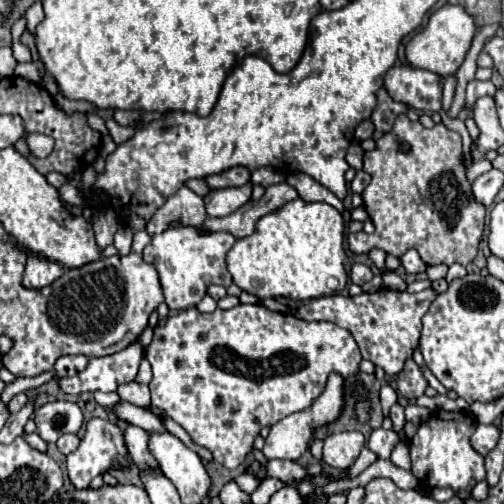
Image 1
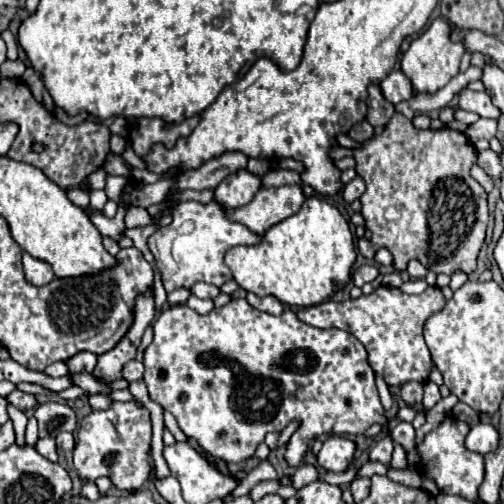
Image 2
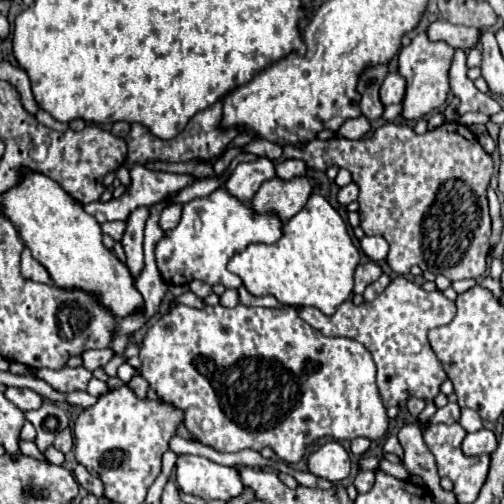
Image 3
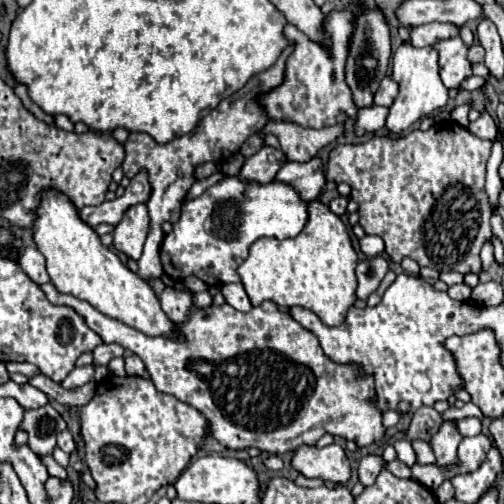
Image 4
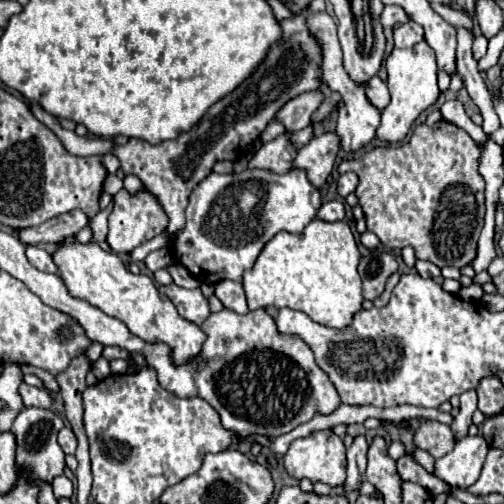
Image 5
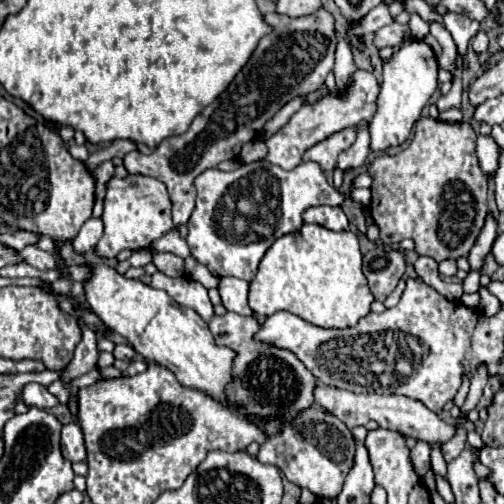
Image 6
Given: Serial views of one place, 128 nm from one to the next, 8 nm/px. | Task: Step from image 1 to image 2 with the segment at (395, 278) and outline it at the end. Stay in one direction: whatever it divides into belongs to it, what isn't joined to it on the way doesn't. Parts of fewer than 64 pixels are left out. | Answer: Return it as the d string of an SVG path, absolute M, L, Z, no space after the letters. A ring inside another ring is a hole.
M408 280L408 282L404 282L404 284L400 286L400 290L406 292L406 294L420 294L420 292L424 292L426 288L428 288L426 280Z

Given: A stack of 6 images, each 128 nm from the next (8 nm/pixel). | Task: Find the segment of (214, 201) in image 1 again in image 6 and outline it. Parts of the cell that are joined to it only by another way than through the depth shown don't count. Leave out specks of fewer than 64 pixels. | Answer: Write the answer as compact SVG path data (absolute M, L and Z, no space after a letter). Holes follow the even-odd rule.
M358 70L356 72L356 84L352 84L352 92L348 92L348 100L336 100L336 96L326 94L314 104L304 104L290 118L290 122L282 130L278 130L274 136L266 138L268 154L266 154L264 160L272 162L272 164L278 164L284 170L296 168L302 162L302 154L310 146L322 142L330 134L340 132L340 130L344 130L348 126L356 126L356 124L360 124L364 120L368 122L374 116L374 112L376 112L378 92L380 92L380 84L376 82L376 78L370 72L366 72L366 70Z

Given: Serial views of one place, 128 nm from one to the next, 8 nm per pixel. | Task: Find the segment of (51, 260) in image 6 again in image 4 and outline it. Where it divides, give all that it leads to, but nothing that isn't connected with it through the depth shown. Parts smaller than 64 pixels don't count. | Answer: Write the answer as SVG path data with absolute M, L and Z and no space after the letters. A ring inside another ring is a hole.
M34 246L24 248L24 252L20 256L20 266L30 276L30 280L34 280L36 284L50 282L50 276L48 276L46 266L44 266L44 256Z

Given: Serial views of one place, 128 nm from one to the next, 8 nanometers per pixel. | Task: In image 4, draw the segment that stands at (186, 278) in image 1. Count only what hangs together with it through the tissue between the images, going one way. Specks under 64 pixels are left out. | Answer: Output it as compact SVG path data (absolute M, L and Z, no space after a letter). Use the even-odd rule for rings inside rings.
M226 178L210 186L202 196L182 206L180 218L174 224L172 234L166 234L160 246L160 260L164 272L174 280L196 276L208 286L240 282L236 268L248 258L248 248L258 238L292 238L302 232L308 220L308 204L300 204L300 196L288 188L288 184L256 184L242 182L240 178ZM220 192L244 192L238 198L222 198Z

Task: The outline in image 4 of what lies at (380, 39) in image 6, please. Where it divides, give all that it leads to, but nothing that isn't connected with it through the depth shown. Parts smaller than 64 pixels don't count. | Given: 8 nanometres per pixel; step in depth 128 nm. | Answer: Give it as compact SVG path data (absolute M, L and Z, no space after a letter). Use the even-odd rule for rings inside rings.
M430 22L430 24L422 24L422 26L416 26L412 28L410 32L410 44L412 46L432 46L440 40L446 40L446 38L452 38L452 36L458 36L460 34L460 28L456 24L440 24L440 22Z

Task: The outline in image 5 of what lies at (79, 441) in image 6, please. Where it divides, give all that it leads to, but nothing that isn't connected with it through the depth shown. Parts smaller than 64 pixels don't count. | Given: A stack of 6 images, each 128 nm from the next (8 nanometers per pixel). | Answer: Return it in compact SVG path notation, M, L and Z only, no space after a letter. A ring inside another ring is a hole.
M62 428L58 434L58 444L64 450L64 454L74 454L76 452L76 436L72 432L72 428Z

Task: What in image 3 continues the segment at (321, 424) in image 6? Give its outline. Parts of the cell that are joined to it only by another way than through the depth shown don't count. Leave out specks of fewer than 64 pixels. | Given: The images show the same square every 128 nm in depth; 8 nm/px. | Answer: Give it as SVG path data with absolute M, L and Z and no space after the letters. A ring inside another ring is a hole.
M332 440L308 458L308 468L312 474L320 478L338 482L350 474L350 456L340 442Z

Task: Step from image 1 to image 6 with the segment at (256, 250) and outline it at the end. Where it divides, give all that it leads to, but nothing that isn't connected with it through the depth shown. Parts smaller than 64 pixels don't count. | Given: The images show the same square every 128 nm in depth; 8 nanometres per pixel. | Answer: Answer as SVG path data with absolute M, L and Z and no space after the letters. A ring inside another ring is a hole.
M304 224L298 232L278 238L264 254L248 292L248 306L256 316L272 316L278 310L288 310L322 328L348 328L356 324L370 312L372 300L374 296L362 274L362 254L356 234L350 230L332 232L318 224Z

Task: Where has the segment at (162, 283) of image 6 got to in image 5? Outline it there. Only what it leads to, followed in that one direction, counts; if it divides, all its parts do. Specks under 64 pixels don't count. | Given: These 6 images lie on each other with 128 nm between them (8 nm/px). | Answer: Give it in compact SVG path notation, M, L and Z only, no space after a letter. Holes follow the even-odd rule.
M168 284L168 286L160 286L160 292L176 306L178 314L200 326L208 316L210 316L210 310L208 310L208 300L202 296L200 288L196 290L188 290L188 288L180 288L176 284Z

